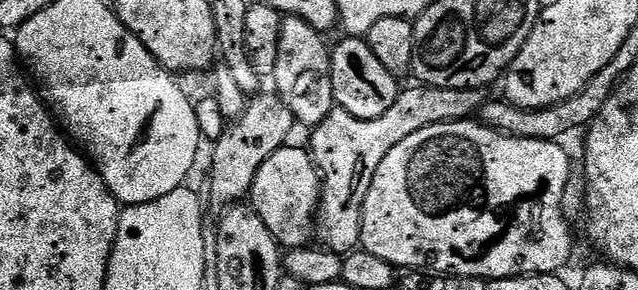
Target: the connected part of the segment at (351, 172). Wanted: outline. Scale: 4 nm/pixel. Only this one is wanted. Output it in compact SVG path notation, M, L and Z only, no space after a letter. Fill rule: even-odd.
M417 87L418 89L403 88L399 92L396 103L392 103L390 110L380 119L365 121L348 115L343 109L335 108L330 117L313 130L309 148L318 172L324 178L322 200L320 202L320 241L322 237L325 248L332 253L349 255L359 248L362 239L362 204L372 187L372 179L384 163L384 155L400 143L400 139L408 139L408 135L416 135L424 127L432 127L436 123L445 121L464 121L473 118L488 100L486 89L432 89Z

